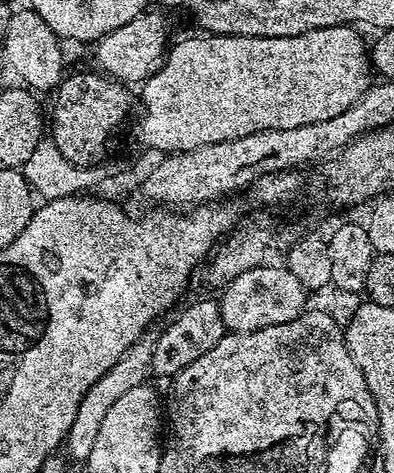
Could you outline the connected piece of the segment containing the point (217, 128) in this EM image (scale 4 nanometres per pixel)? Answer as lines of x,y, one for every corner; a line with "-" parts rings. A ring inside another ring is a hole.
342,24
309,30
305,34
286,36
285,38
265,38
264,36
216,36
214,34
195,34
180,44
172,43
162,66
141,85
143,91
143,113
139,116
139,125
135,128
135,136
143,148
161,150
166,154
188,152
197,146
209,146
213,142
225,142
233,138
245,138
245,134
253,134
261,130
289,130
293,126
301,126
309,122
325,122
325,118
337,118
341,110
349,110
365,94
373,83
373,65
369,59
369,48
359,37
360,29

